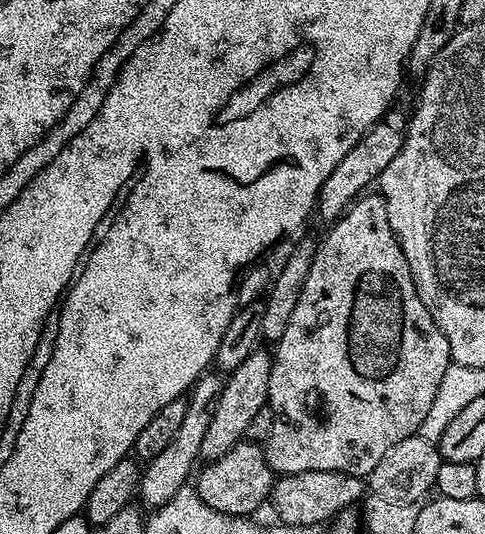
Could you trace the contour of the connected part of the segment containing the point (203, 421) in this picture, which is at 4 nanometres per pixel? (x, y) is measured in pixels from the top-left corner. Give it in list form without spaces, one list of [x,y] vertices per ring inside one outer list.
[[[206,372],[197,379],[193,389],[188,391],[187,413],[183,419],[183,425],[178,428],[171,444],[167,444],[167,448],[163,452],[159,452],[159,456],[155,456],[155,460],[144,463],[139,487],[139,502],[142,507],[156,508],[167,504],[167,500],[171,500],[171,496],[175,496],[175,492],[179,492],[188,483],[185,481],[188,480],[189,473],[191,473],[191,478],[201,458],[203,435],[207,432],[207,427],[211,425],[215,404],[219,404],[219,396],[224,387],[225,378],[220,373]]]

